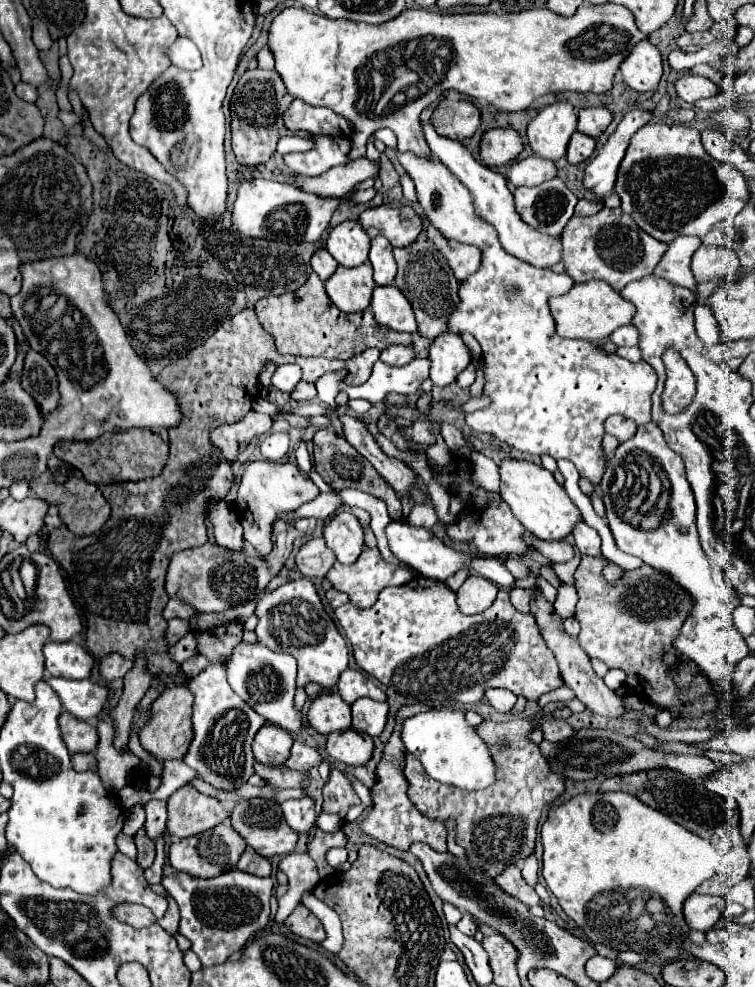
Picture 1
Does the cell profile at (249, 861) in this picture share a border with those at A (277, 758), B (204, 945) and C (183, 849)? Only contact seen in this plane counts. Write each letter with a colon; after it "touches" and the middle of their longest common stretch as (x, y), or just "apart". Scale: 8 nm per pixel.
A: apart
B: touches (251, 873)
C: touches (240, 855)

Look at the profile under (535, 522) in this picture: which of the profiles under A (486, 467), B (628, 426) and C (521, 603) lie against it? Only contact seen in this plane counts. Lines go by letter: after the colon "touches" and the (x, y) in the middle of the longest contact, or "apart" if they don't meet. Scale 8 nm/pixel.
A: touches (498, 478)
B: apart
C: apart

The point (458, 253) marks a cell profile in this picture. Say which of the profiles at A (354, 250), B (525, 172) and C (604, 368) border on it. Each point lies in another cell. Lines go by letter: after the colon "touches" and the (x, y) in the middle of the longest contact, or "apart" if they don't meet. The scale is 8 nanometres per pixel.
A: apart
B: apart
C: touches (461, 243)

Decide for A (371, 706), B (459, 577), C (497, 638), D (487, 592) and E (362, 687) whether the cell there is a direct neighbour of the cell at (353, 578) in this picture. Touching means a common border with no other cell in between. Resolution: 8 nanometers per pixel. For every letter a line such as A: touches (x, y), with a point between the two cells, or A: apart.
A: apart
B: apart
C: touches (378, 595)
D: apart
E: apart

